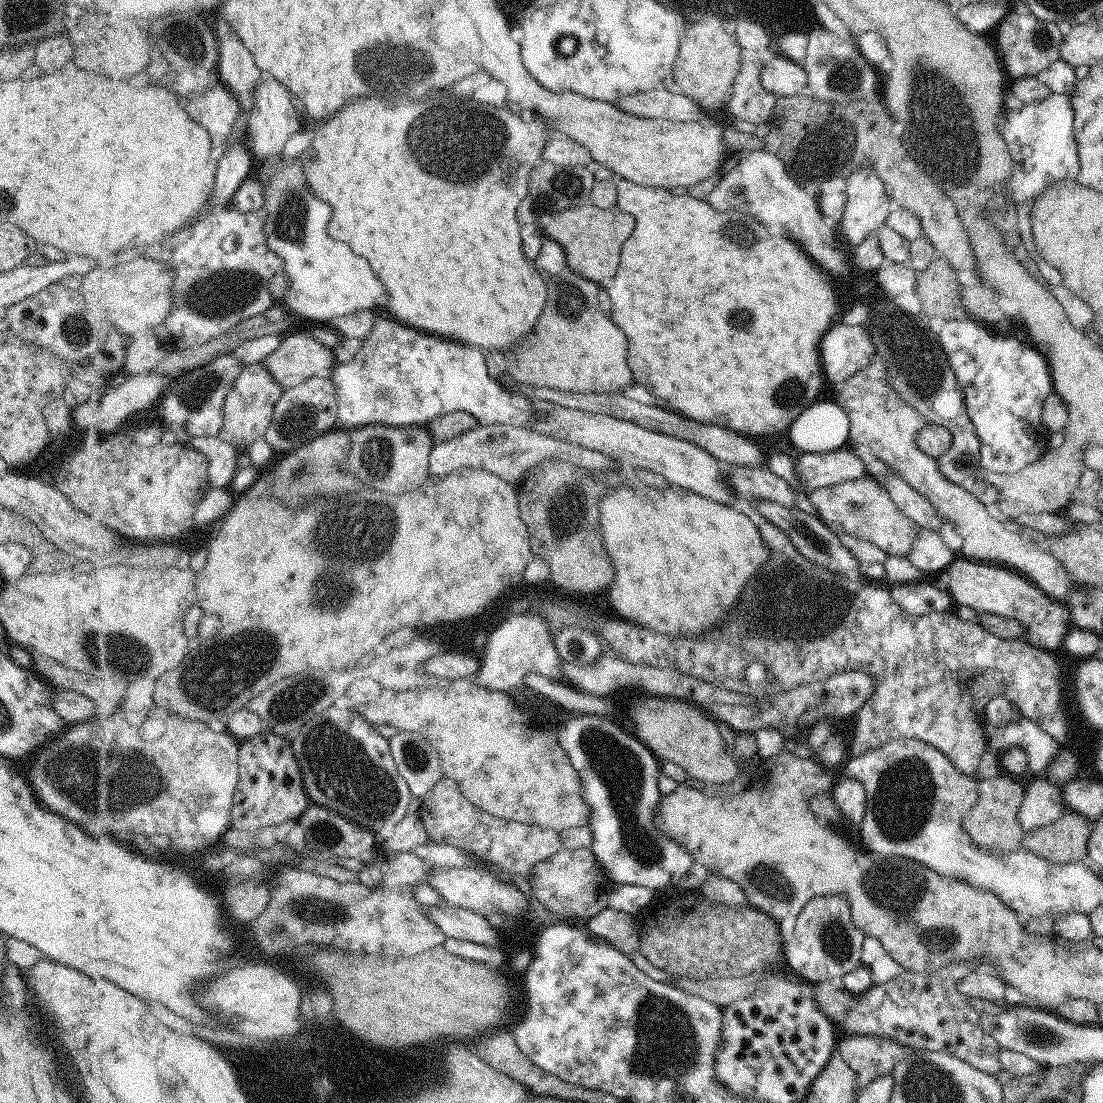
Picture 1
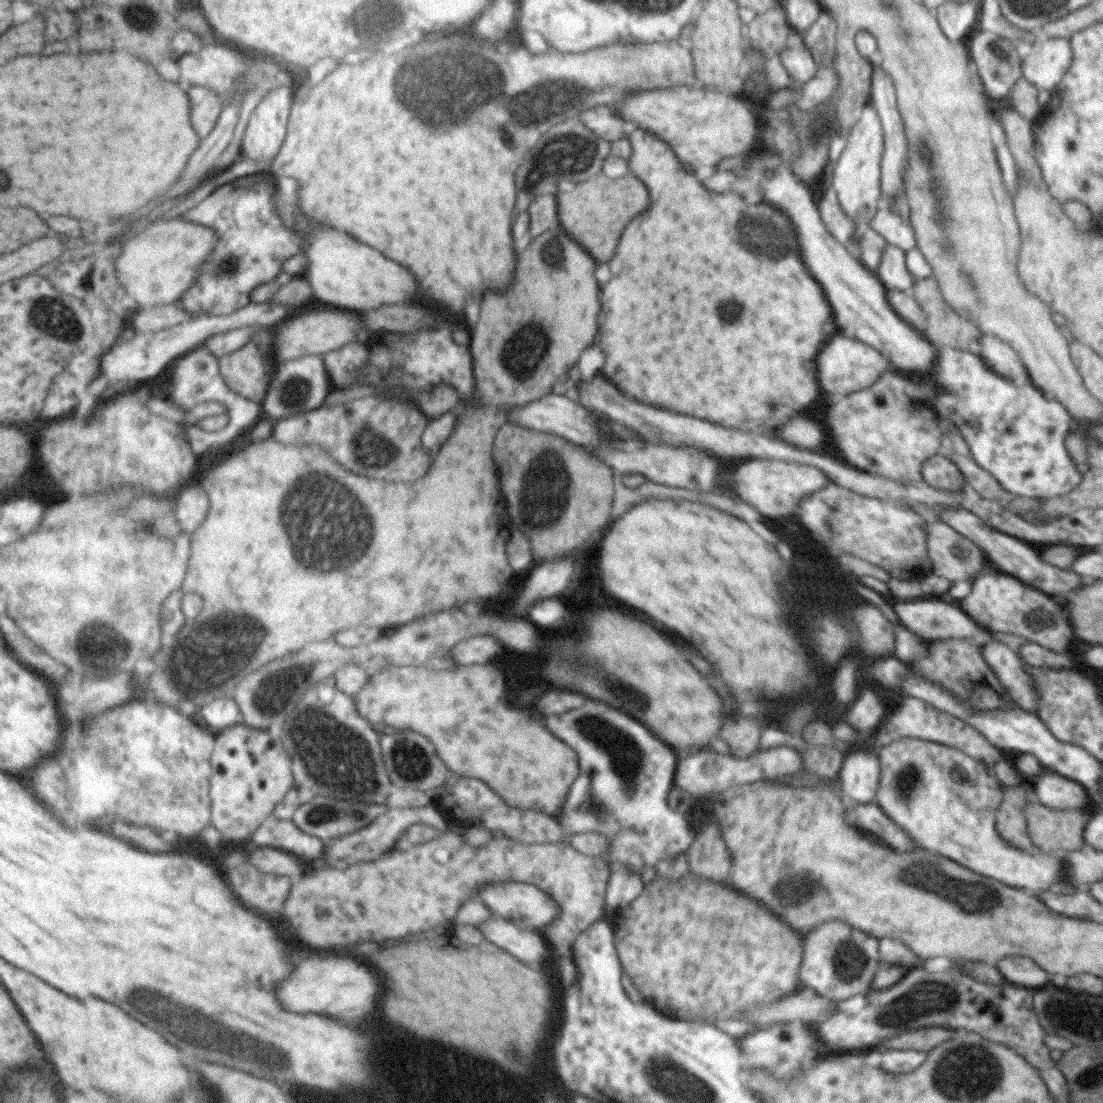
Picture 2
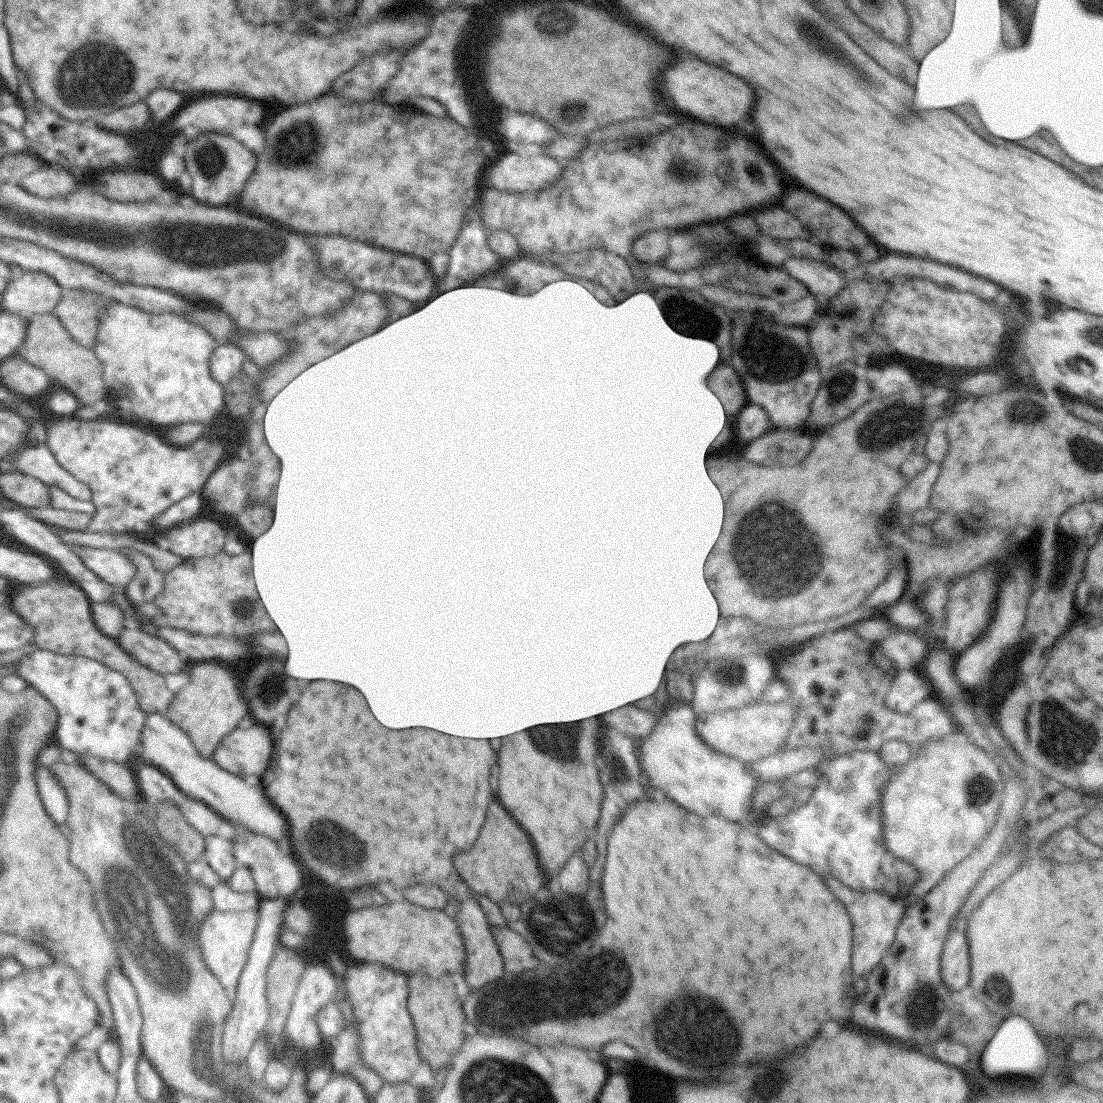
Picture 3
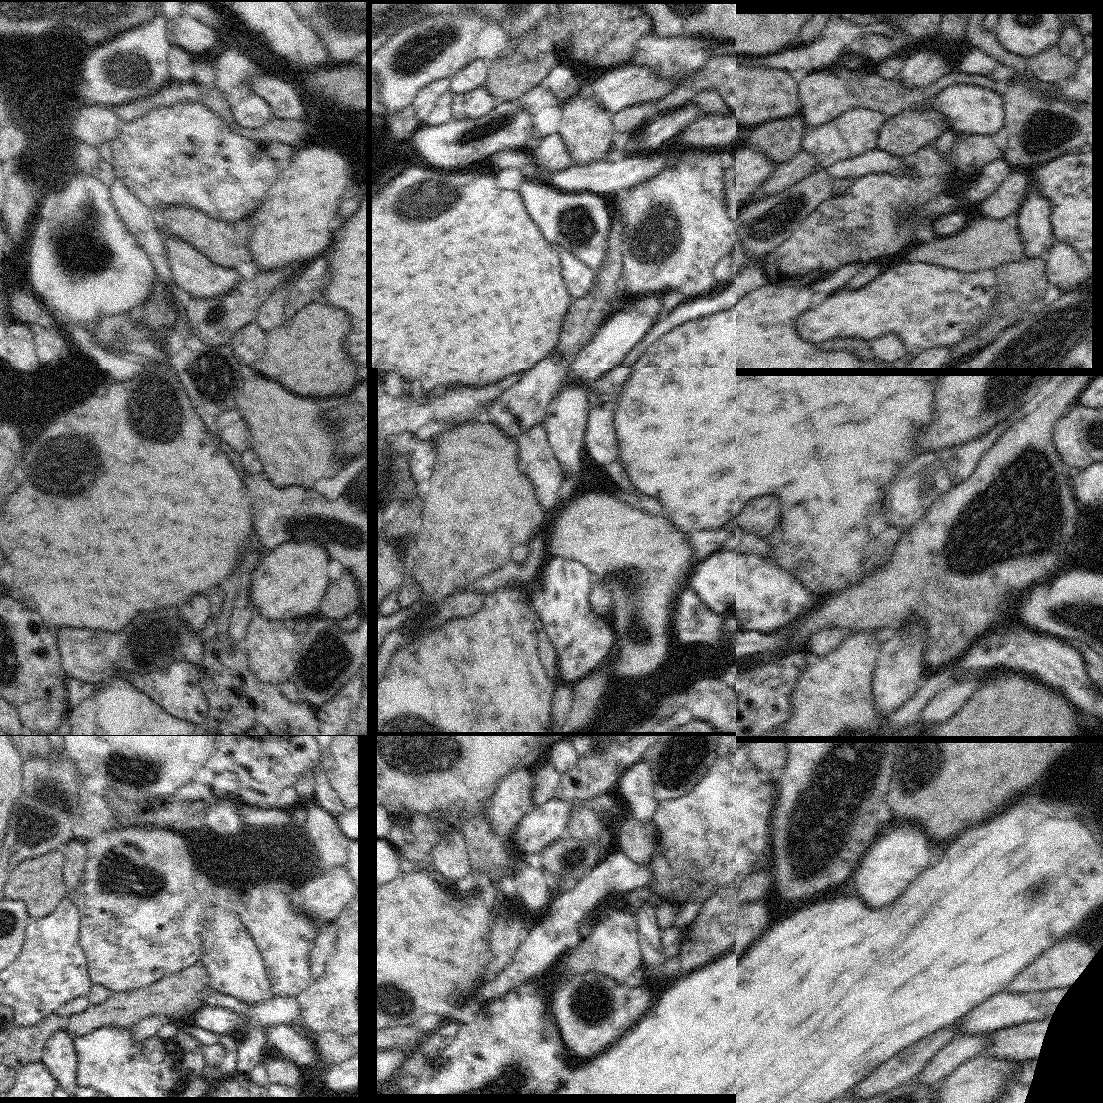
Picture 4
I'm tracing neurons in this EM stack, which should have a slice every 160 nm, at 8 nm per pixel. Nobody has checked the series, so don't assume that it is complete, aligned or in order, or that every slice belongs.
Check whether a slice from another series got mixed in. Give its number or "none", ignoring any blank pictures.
none

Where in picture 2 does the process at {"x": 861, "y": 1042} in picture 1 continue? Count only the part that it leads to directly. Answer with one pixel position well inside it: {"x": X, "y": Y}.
{"x": 923, "y": 1040}

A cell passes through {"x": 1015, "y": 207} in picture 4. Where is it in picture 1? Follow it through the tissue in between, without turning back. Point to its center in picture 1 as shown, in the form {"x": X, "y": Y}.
{"x": 1042, "y": 804}

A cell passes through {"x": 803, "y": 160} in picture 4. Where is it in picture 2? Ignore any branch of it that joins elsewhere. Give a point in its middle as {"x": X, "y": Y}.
{"x": 957, "y": 559}

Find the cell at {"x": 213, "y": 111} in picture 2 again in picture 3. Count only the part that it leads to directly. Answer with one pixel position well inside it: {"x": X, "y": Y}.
{"x": 954, "y": 974}

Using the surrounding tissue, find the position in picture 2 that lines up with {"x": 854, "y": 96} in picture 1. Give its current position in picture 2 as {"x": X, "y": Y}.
{"x": 845, "y": 91}

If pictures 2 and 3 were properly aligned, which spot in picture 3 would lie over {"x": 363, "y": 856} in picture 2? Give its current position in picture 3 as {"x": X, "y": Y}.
{"x": 731, "y": 228}

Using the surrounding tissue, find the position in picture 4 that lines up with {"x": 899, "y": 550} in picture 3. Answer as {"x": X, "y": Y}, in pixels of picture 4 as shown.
{"x": 383, "y": 832}

